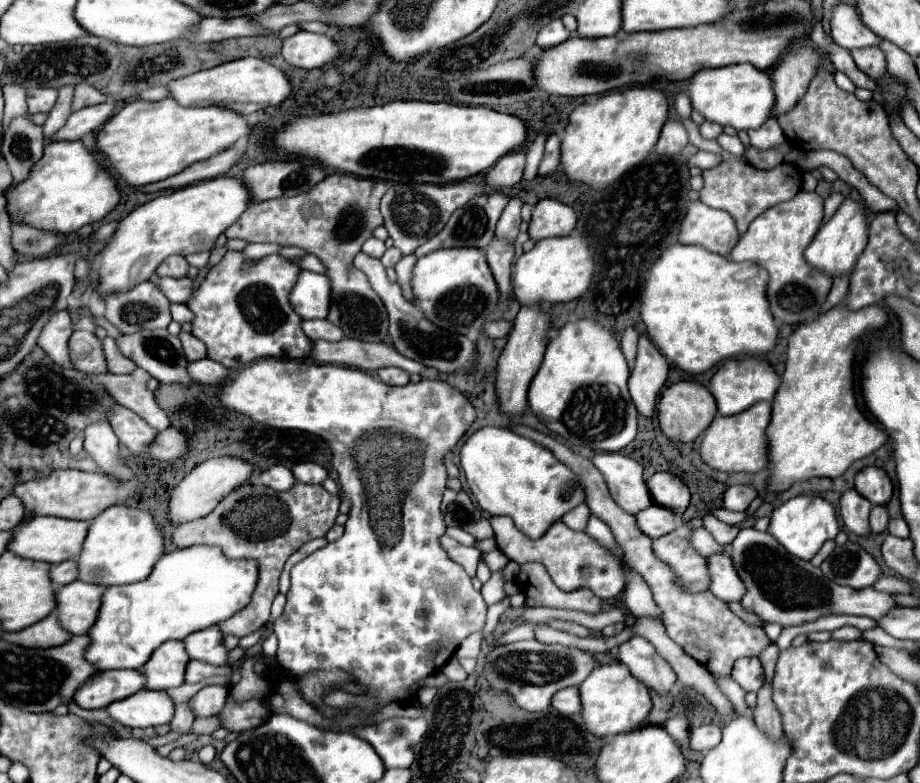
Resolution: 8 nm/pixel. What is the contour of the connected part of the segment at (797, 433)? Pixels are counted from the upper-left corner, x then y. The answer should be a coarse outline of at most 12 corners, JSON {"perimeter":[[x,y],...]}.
{"perimeter":[[872,305],[788,339],[772,401],[768,491],[840,477],[886,443],[856,407]]}

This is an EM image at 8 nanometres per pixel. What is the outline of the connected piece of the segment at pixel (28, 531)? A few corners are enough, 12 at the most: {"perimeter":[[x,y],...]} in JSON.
{"perimeter":[[38,515],[8,549],[62,563],[82,551],[90,521]]}

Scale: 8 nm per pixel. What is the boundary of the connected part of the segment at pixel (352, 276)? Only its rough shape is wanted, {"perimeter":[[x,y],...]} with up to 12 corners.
{"perimeter":[[334,173],[252,203],[226,237],[324,263],[328,321],[384,341],[386,307],[352,267],[380,227],[382,179]]}

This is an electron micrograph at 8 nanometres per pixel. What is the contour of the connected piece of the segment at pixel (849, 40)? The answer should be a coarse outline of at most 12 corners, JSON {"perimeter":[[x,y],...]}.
{"perimeter":[[854,7],[834,9],[834,41],[848,51],[882,43]]}

